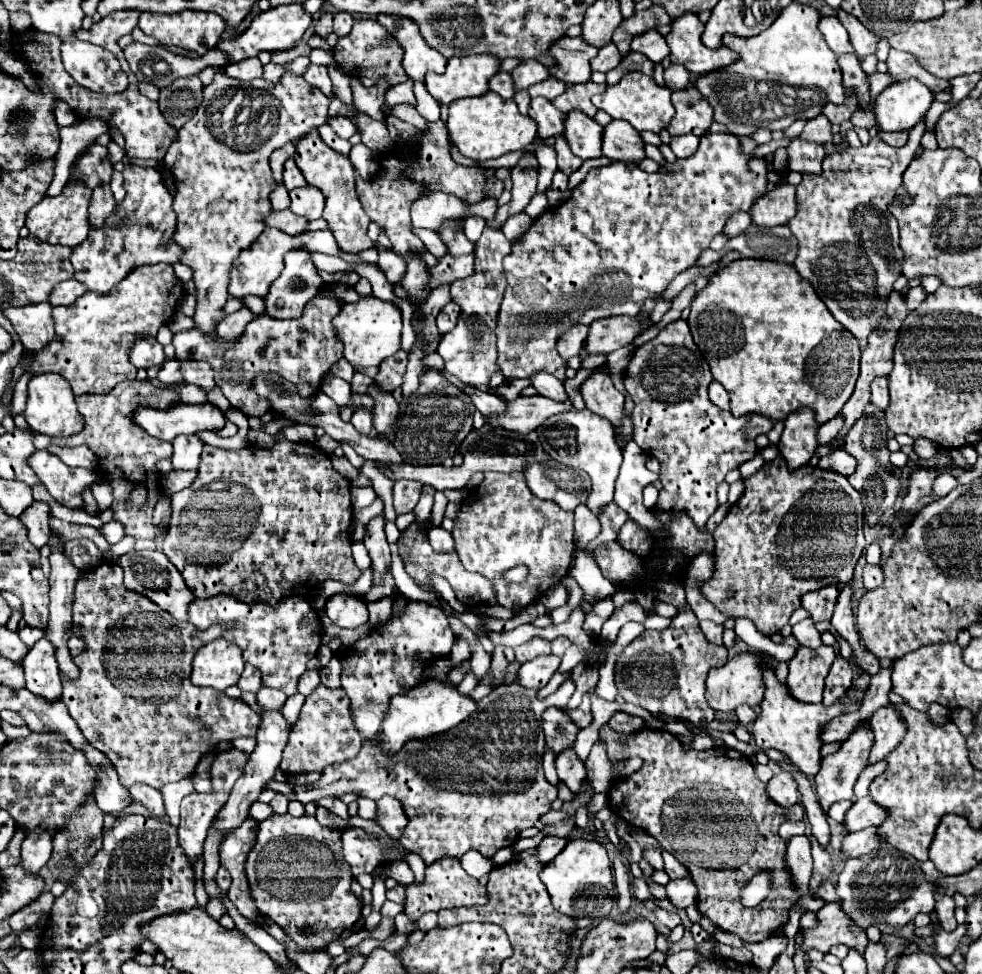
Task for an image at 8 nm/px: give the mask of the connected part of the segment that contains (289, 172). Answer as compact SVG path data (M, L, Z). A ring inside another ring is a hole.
M286 160L284 164L284 178L282 178L282 184L286 186L286 190L292 190L292 188L300 188L300 186L306 186L306 180L302 176L302 172L298 170L298 166L294 164L294 160Z

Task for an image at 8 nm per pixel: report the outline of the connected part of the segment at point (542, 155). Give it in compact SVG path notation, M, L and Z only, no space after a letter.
M536 136L534 140L536 144L536 156L540 162L540 176L538 176L538 192L546 192L552 184L552 176L558 170L556 166L556 152L554 146L544 144L544 140L540 136Z

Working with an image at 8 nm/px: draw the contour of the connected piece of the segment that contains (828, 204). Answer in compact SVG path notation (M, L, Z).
M920 122L910 132L910 140L904 148L894 148L878 136L874 136L868 144L860 148L838 150L832 156L824 158L820 176L806 174L798 184L798 214L788 222L788 226L798 238L798 256L794 260L794 268L800 272L800 276L810 280L816 294L828 306L830 314L858 340L866 340L870 332L876 330L880 316L884 316L884 308L892 292L892 286L902 274L904 250L898 242L896 218L892 216L888 206L902 184L904 170L914 158L914 148L920 146L922 132L924 126Z

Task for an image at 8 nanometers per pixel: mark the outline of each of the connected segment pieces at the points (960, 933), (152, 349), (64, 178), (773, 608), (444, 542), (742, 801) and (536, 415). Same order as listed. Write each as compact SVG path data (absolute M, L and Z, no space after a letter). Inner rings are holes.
M930 912L928 914L936 924L934 924L934 950L942 956L942 958L950 958L952 952L958 948L960 944L960 938L966 935L966 925L959 924L957 928L952 932L944 932L944 928L940 928L940 920L936 916L936 912Z
M140 336L140 340L136 340L136 344L132 346L130 360L136 368L148 368L154 364L164 364L164 360L166 360L164 346L154 336L148 336L148 338Z
M80 120L72 126L58 126L60 132L60 150L54 156L56 170L53 180L46 192L47 196L54 197L62 193L64 186L70 178L70 168L84 152L88 144L92 144L100 134L108 132L108 124L100 120Z
M780 456L766 462L756 474L744 478L744 486L742 498L730 506L728 516L714 532L716 572L710 582L702 584L700 592L726 618L748 618L758 632L772 636L788 624L792 612L802 606L800 600L806 592L852 580L854 566L864 552L862 494L838 472L822 470L812 464L792 472Z
M428 528L428 540L436 552L452 552L454 550L452 534L446 532L444 528Z
M608 724L600 728L600 740L606 744L608 758L612 764L626 762L630 756L642 758L642 766L636 770L636 774L628 776L626 780L616 780L612 788L608 790L608 806L618 806L618 814L624 822L646 830L652 834L664 850L668 850L676 860L680 860L686 870L690 872L692 880L698 886L698 912L706 916L710 922L716 924L716 928L732 932L740 936L744 942L762 942L770 934L774 934L778 928L782 928L788 922L790 908L800 900L800 894L790 880L790 872L786 870L786 840L780 838L778 826L786 820L800 820L804 818L804 808L800 804L794 804L792 808L780 808L776 802L768 800L766 784L758 780L754 774L752 762L732 748L710 748L706 752L694 752L686 750L678 738L670 732L642 728L632 734L622 734L612 730ZM670 802L670 808L664 808L664 804ZM696 802L710 802L704 810L702 806L696 806ZM706 812L706 820L696 820L692 816L700 816ZM762 870L770 872L770 894L766 900L762 900L754 908L746 908L740 902L740 888L748 884L748 880Z
M534 394L530 398L516 398L514 402L508 402L508 410L504 416L498 418L486 418L486 422L490 422L492 426L502 426L514 432L522 432L528 434L532 430L536 430L546 418L560 414L560 412L568 412L572 410L574 404L572 400L564 400L564 402L556 402L556 400L548 400L546 396Z

